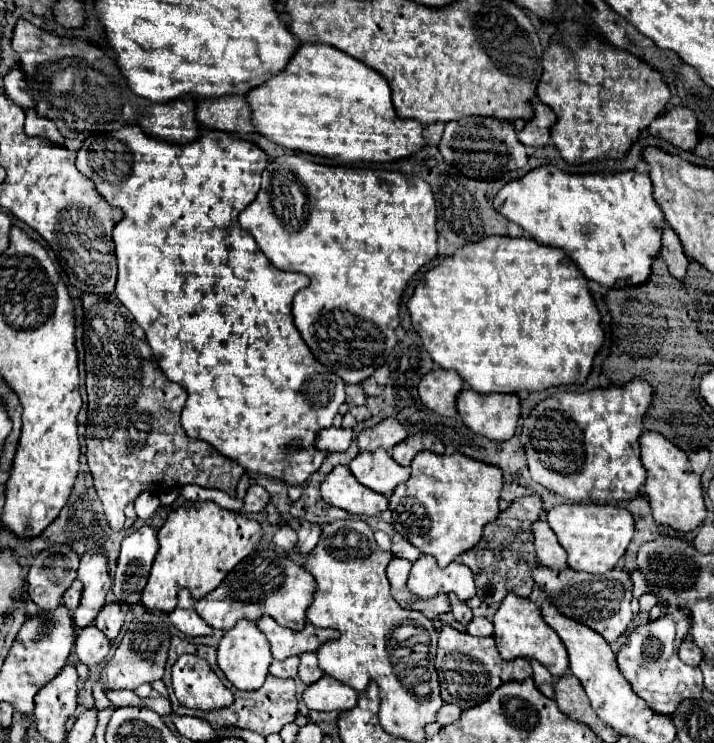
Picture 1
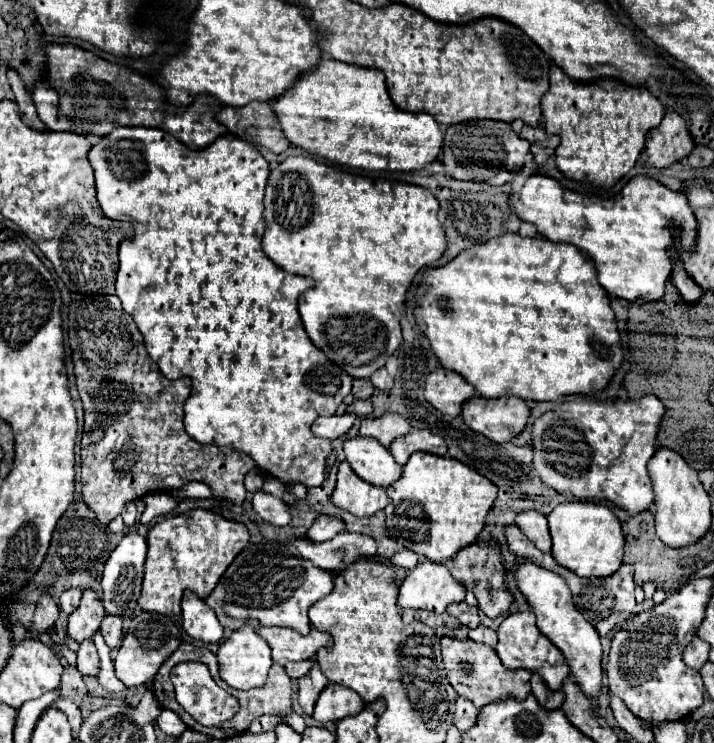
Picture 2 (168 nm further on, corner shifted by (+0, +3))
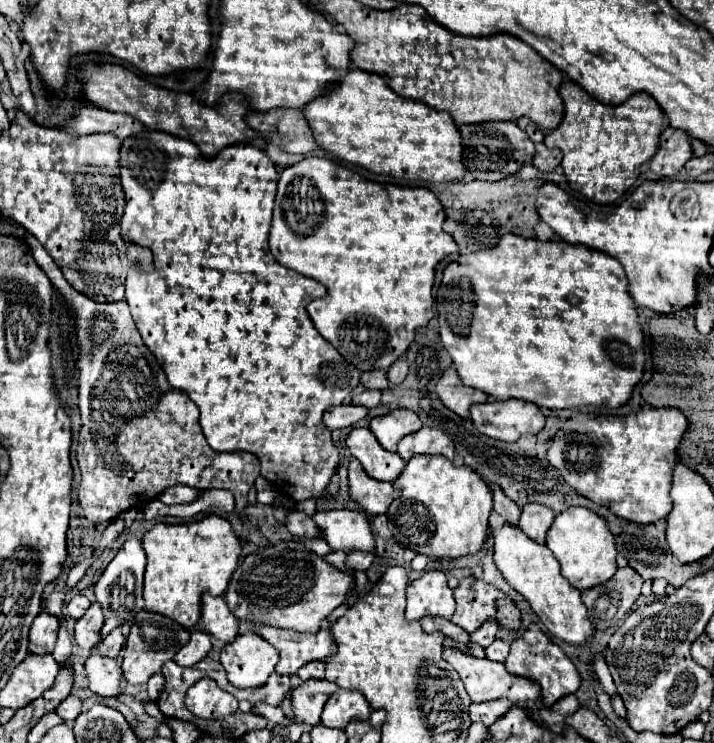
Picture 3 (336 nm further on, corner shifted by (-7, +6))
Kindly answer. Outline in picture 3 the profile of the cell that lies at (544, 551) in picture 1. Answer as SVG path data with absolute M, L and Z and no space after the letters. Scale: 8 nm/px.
M527 503L519 517L519 527L523 529L523 533L533 537L535 541L545 543L545 535L549 531L553 519L555 519L555 513L551 509L547 509L545 505Z

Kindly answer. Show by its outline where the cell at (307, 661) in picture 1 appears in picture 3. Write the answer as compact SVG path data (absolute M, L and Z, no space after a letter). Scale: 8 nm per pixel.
M303 681L291 691L293 717L299 723L319 725L321 711L329 695L337 691L337 685L331 681Z

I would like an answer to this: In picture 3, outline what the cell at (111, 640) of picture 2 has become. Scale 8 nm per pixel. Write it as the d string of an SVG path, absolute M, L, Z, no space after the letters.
M117 627L117 629L113 629L113 631L97 645L97 649L99 649L99 653L105 655L105 657L117 657L119 651L121 651L121 647L123 647L123 641L125 641L125 637L123 637L123 633L121 633L121 627Z

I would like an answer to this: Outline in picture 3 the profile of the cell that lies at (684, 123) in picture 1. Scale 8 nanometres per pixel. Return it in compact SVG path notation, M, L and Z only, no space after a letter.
M667 127L661 135L659 151L649 161L649 169L657 177L673 177L677 175L683 165L693 157L689 135L683 135L679 129Z

